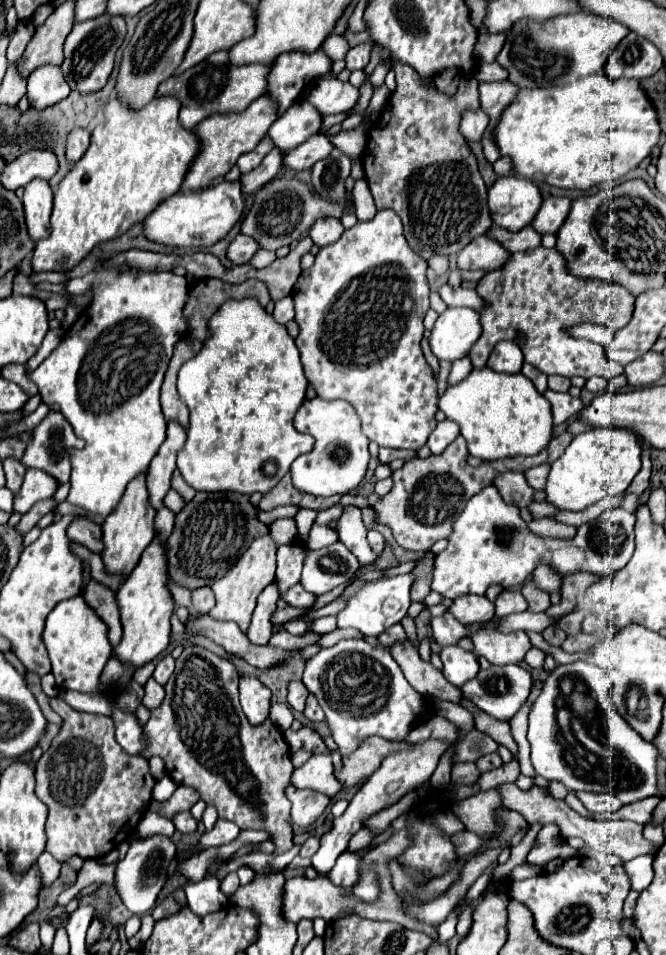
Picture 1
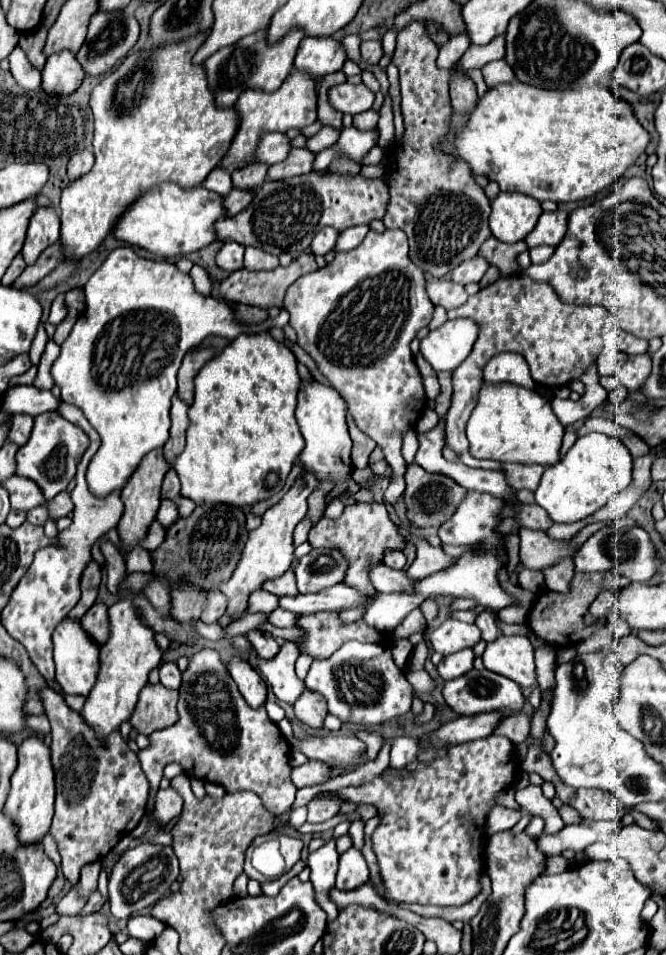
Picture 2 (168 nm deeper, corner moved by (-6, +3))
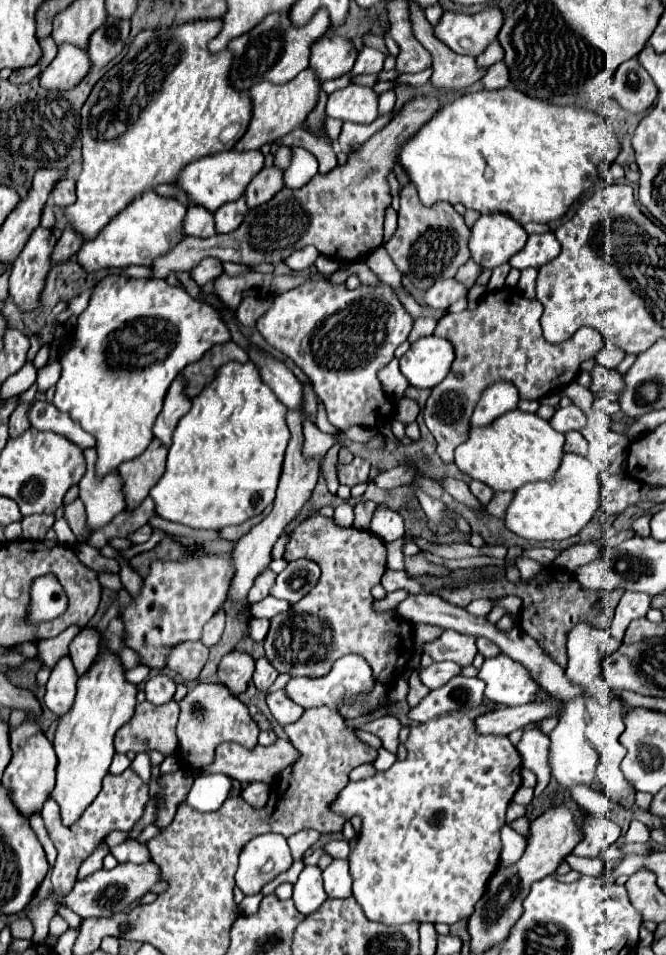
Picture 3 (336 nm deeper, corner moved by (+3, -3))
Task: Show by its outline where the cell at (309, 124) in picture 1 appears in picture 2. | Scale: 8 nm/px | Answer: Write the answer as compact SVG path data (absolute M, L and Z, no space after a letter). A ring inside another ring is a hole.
M266 133L262 135L256 155L252 159L252 163L266 163L266 165L274 165L278 161L282 161L290 151L290 139L284 137L284 133Z

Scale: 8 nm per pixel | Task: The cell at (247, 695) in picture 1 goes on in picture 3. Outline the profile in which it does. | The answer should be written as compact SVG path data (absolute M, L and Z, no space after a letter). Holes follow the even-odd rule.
M229 651L219 663L219 683L223 683L231 693L239 695L247 691L247 685L253 677L255 661L251 655L241 651Z

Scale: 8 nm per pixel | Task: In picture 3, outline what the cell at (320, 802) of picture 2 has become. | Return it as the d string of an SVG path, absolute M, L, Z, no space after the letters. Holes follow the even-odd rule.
M305 829L305 831L297 831L293 835L287 837L287 843L291 847L291 855L293 859L301 859L303 853L319 839L319 833L313 829Z

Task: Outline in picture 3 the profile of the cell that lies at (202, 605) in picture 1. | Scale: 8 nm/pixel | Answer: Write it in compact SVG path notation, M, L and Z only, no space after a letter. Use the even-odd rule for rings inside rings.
M221 607L221 611L217 611L217 615L213 615L213 619L209 619L209 623L205 623L201 643L205 647L215 645L223 633L223 627L225 627L225 609Z

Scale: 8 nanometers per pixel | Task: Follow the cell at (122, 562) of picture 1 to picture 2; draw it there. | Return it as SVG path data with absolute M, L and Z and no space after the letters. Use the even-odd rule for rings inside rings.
M154 449L150 451L148 455L142 457L142 461L138 463L138 469L130 475L128 483L122 487L122 503L124 503L124 515L118 523L118 533L120 533L120 539L122 539L122 545L124 547L132 547L132 545L138 545L140 539L146 535L150 523L156 519L156 511L160 507L160 501L158 501L158 489L162 485L162 477L166 475L166 471L170 469L170 463L166 461L164 457L164 451L162 449Z

